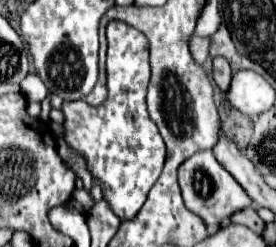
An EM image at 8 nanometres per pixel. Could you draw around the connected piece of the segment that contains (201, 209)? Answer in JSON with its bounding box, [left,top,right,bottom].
[178,150,252,226]

